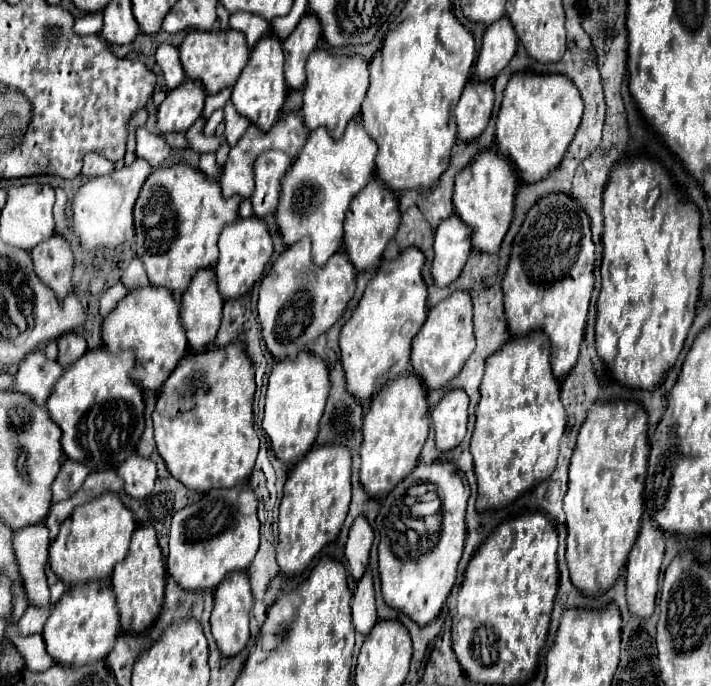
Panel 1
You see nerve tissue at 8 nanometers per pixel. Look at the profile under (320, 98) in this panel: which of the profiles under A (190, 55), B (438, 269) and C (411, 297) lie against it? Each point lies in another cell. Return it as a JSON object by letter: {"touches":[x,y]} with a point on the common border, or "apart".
{"A":"apart","B":"apart","C":"apart"}

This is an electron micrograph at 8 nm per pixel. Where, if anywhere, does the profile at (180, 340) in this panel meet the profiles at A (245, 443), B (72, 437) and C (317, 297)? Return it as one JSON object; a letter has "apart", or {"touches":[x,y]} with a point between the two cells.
{"A":{"touches":[172,371]},"B":{"touches":[133,365]},"C":"apart"}

